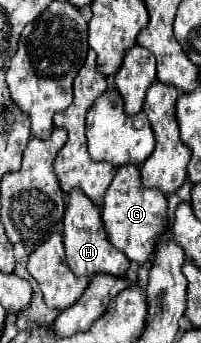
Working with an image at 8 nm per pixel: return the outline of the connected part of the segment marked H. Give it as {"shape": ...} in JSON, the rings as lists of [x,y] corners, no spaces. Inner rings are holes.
{"shape":[[[73,187],[67,193],[67,207],[63,215],[63,243],[67,265],[75,275],[93,277],[97,273],[109,273],[115,277],[123,277],[129,269],[129,259],[113,245],[109,245],[107,233],[101,223],[101,209],[95,203],[91,203],[91,199],[79,187]]]}

